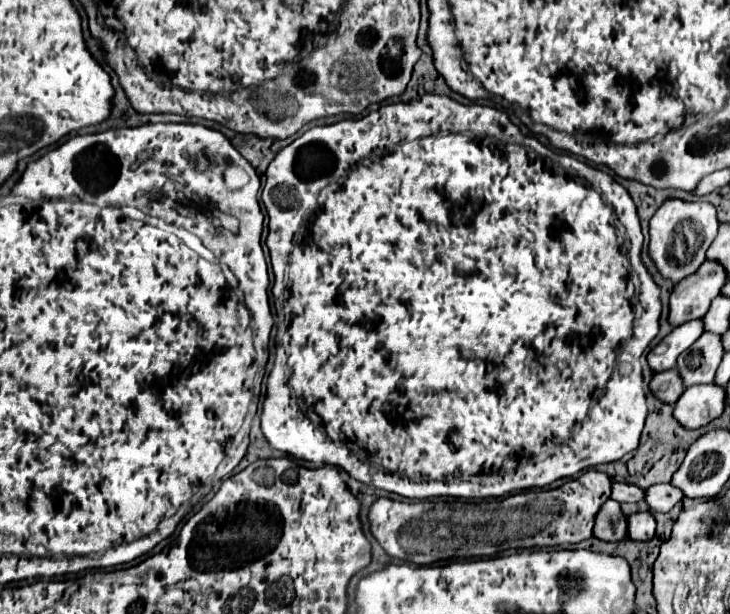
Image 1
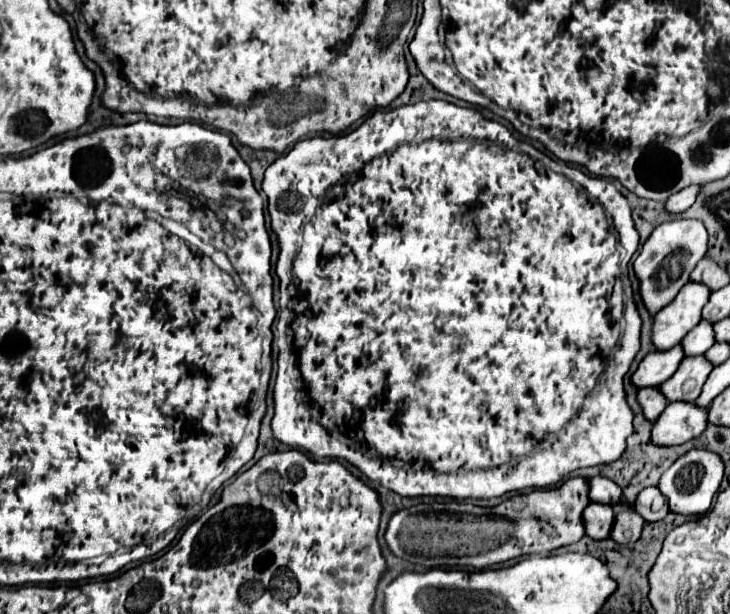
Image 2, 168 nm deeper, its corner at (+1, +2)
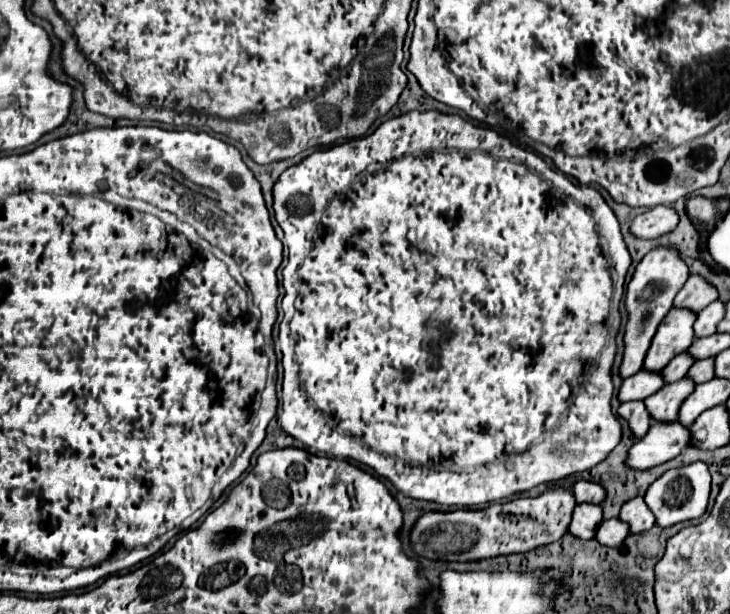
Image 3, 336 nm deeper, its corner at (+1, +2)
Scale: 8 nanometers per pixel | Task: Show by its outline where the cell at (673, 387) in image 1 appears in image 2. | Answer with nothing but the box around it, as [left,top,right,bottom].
[638,387,668,421]

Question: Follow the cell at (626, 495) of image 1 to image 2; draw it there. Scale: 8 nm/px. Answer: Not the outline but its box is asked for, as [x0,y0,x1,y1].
[588,477,620,505]

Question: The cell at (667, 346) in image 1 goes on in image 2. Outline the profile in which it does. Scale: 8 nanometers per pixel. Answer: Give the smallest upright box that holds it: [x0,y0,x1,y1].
[632,345,684,387]

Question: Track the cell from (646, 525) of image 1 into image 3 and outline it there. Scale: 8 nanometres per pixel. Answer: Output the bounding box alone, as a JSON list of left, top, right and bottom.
[594,519,628,547]

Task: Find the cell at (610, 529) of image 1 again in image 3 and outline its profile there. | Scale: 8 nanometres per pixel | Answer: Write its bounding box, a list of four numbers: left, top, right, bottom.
[568,503,602,539]

